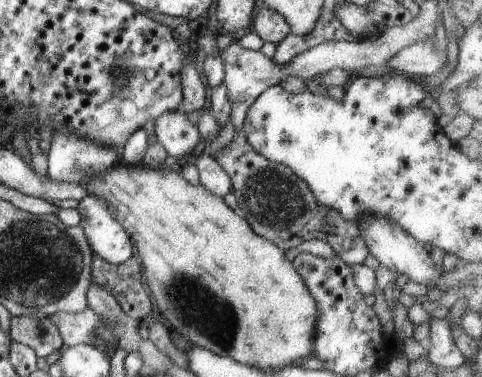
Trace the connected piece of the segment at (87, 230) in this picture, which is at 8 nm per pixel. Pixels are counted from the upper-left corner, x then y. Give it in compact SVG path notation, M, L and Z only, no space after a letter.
M86 195L76 208L81 216L79 225L95 256L119 265L135 255L131 238L101 197Z

